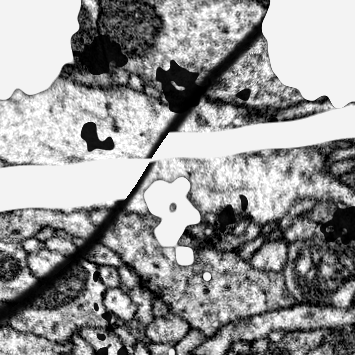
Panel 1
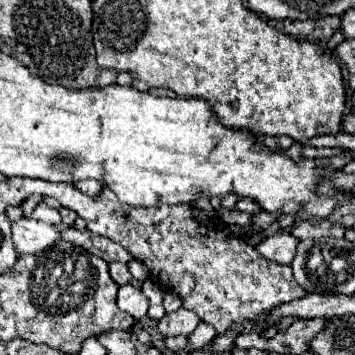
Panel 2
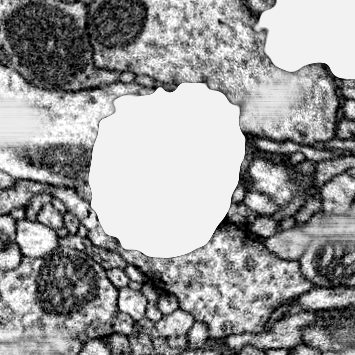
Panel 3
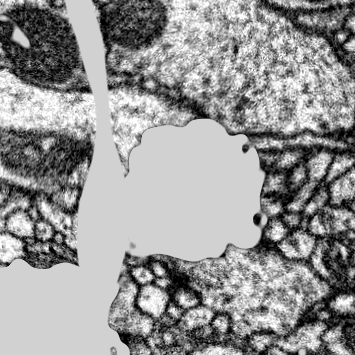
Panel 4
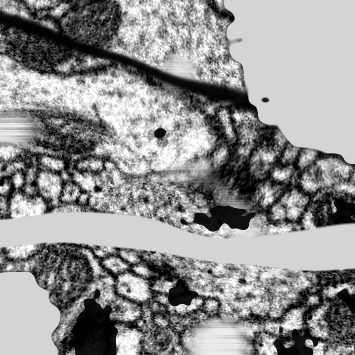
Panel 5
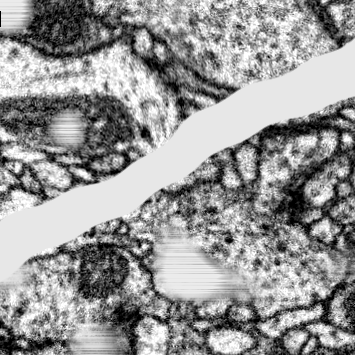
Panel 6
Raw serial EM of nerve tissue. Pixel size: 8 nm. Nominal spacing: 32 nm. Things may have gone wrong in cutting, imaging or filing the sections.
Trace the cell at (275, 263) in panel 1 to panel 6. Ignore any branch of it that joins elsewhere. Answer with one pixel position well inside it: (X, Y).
(325, 231)

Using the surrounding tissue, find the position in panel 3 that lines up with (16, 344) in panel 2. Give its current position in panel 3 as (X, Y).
(21, 345)

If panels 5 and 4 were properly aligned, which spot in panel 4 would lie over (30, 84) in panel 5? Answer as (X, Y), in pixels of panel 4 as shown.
(28, 99)

